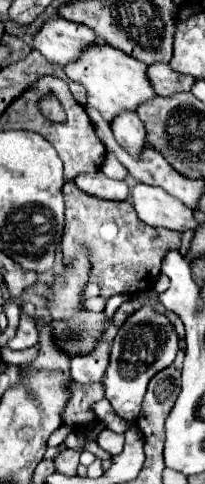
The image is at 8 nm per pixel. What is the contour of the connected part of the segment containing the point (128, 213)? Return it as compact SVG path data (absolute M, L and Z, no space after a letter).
M64 184L64 202L66 202L66 230L64 230L64 260L70 260L82 244L90 248L94 256L94 268L90 272L90 280L98 280L100 296L109 299L114 294L136 294L142 290L150 290L160 276L160 264L170 248L180 246L180 232L154 228L144 224L132 204L128 202L108 202L94 200L94 196L86 196L78 192L76 184Z

